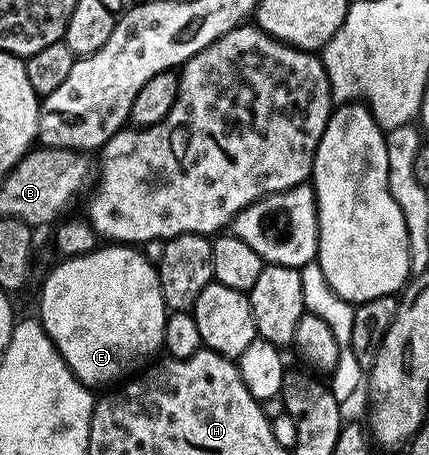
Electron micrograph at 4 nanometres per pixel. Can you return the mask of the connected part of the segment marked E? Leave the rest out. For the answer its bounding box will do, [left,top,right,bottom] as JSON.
[37,244,169,388]

